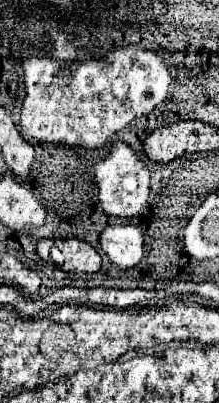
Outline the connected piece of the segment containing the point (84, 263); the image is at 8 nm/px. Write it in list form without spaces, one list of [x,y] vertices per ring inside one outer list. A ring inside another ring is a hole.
[[[73,238],[73,240],[51,240],[51,242],[41,240],[37,244],[37,254],[43,256],[43,252],[47,250],[49,244],[55,244],[63,252],[63,256],[65,256],[65,252],[69,252],[65,256],[63,266],[61,266],[65,272],[87,272],[89,274],[89,272],[97,272],[101,268],[101,258],[99,258],[97,250],[83,240],[77,240],[77,238]],[[93,264],[95,266],[99,264],[99,268],[93,268]]]

